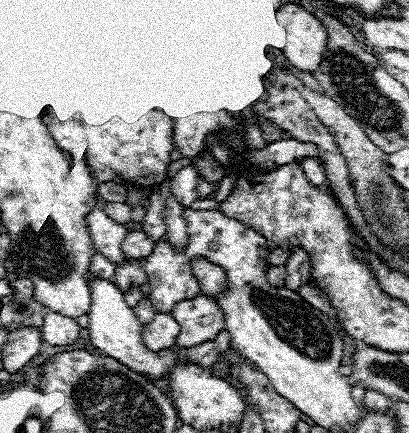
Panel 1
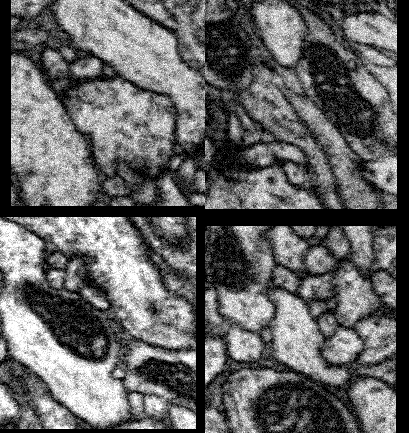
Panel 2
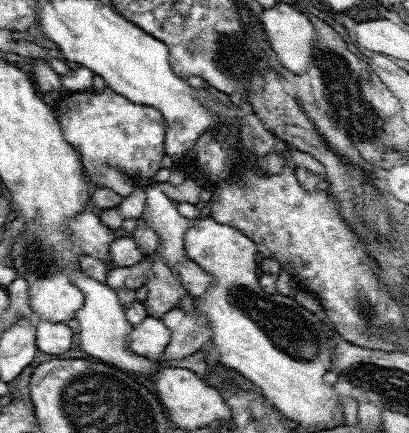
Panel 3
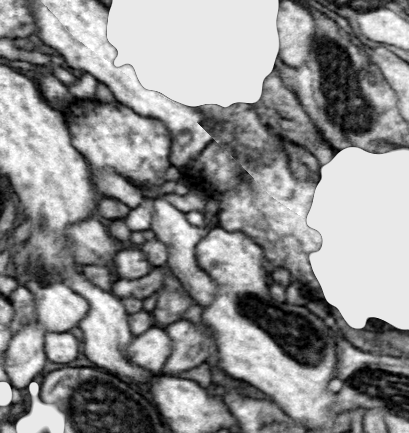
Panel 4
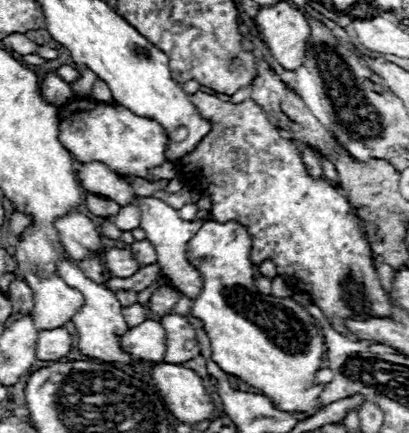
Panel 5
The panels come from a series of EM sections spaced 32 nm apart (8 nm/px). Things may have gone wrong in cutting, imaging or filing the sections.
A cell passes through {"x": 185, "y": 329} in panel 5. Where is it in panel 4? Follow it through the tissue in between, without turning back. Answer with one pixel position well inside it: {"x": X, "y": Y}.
{"x": 189, "y": 348}

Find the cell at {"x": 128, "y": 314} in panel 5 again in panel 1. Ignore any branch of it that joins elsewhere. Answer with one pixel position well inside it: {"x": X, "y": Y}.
{"x": 144, "y": 310}

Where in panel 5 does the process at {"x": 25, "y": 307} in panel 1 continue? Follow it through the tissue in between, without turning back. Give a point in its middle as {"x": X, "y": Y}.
{"x": 20, "y": 294}

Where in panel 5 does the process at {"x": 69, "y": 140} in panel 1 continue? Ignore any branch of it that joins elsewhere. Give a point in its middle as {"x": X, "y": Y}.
{"x": 96, "y": 132}

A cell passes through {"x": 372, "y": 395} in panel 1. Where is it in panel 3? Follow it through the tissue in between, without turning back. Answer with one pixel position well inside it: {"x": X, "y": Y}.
{"x": 369, "y": 414}

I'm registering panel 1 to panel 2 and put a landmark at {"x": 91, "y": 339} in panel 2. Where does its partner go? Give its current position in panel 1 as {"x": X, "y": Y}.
{"x": 312, "y": 337}

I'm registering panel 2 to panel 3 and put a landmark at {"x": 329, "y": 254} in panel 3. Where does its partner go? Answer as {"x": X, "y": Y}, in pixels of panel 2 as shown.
{"x": 115, "y": 250}

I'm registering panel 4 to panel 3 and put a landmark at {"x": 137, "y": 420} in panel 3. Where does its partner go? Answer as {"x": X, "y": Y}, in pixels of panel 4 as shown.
{"x": 138, "y": 431}

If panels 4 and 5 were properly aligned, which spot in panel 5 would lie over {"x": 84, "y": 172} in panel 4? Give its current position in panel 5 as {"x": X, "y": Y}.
{"x": 69, "y": 167}

